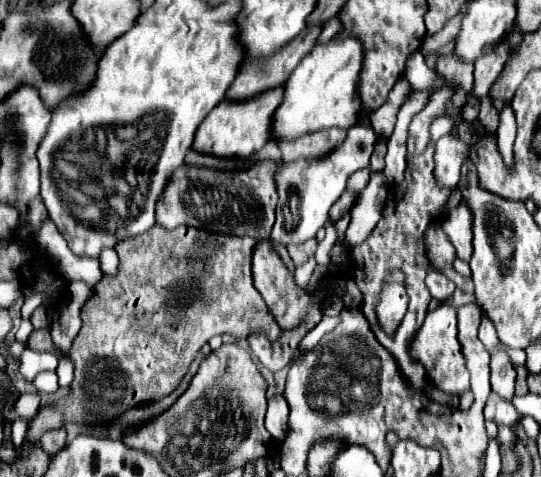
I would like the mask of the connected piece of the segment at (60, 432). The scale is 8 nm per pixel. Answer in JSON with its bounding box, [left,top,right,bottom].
[39,428,65,456]

